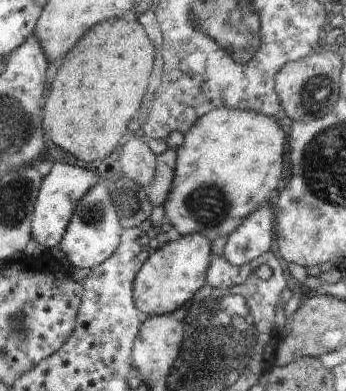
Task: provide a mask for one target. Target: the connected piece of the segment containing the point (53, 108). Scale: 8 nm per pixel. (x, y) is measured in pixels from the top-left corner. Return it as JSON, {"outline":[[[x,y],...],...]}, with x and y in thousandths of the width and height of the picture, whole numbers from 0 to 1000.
{"outline":[[[393,41],[312,49],[266,66],[179,146],[182,161],[171,174],[179,189],[173,199],[162,189],[145,212],[145,230],[118,281],[121,327],[133,355],[150,358],[162,373],[243,414],[295,409],[315,399],[344,371],[353,338],[364,332],[376,302],[396,297],[410,246],[422,240],[445,138],[448,123]]]}

